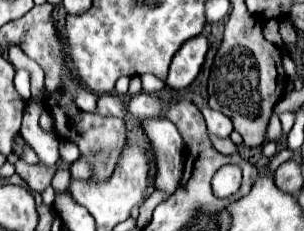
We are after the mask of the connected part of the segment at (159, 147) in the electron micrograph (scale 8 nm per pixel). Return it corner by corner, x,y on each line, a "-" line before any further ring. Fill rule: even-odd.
145,119
143,129
155,149
155,163
157,163
157,177
155,187
167,193
177,189
177,183
183,175
183,149
185,143
177,131
177,127
165,119

